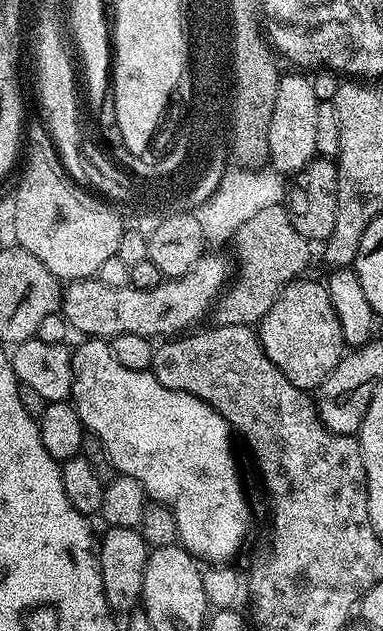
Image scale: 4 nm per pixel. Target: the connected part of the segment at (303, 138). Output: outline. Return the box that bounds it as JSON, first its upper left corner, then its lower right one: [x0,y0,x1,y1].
[267,74,319,173]

